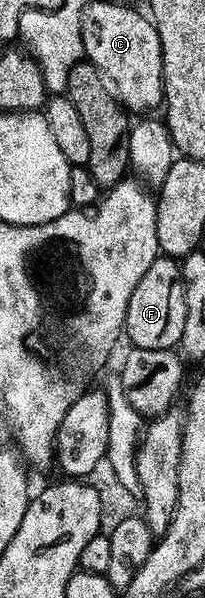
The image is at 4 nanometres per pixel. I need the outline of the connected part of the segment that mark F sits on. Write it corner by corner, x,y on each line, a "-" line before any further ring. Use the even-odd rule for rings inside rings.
160,256
149,264
145,276
133,288
125,312
125,338
137,349
169,349
180,345
185,325
185,288
182,282
182,268
174,258

